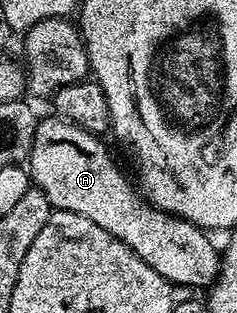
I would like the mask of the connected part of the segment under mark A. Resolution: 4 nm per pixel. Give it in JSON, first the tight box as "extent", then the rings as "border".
{"extent":[28,115,220,290],"border":[[[50,115],[47,121],[46,118],[39,120],[38,130],[34,133],[34,146],[30,149],[28,158],[28,172],[33,184],[44,191],[55,210],[72,211],[92,219],[92,223],[104,227],[104,231],[123,241],[134,254],[144,259],[144,263],[148,263],[148,267],[152,267],[152,271],[170,282],[171,286],[191,285],[194,289],[205,290],[213,285],[220,268],[220,249],[210,242],[211,234],[182,217],[151,205],[139,190],[138,194],[130,186],[129,179],[118,170],[109,147],[102,141],[105,140],[99,134],[84,131],[79,125],[64,121],[57,115]]]}

